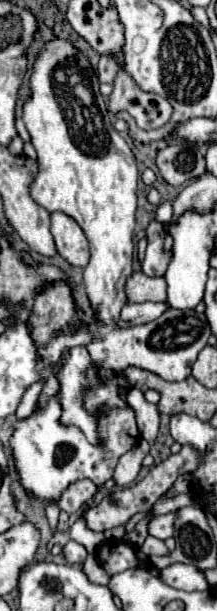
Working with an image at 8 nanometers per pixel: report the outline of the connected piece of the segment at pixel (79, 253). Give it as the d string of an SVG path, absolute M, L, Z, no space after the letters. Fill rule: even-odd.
M63 212L51 214L51 234L55 238L57 252L73 266L85 268L89 264L89 246L81 226Z

